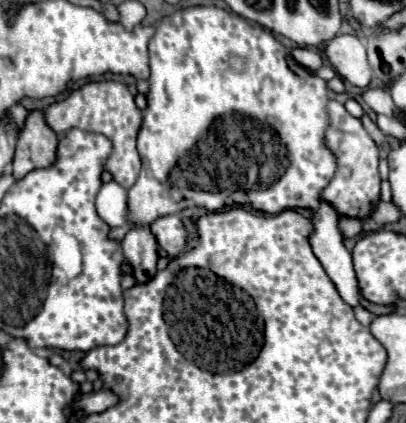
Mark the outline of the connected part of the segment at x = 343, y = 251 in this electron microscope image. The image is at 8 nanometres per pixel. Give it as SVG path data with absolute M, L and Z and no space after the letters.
M320 201L318 209L314 211L314 217L312 217L312 225L314 225L314 231L310 235L310 247L314 251L314 255L320 259L320 263L324 265L328 277L334 281L338 293L342 295L342 299L356 307L360 303L360 291L358 291L358 281L356 281L356 273L354 273L354 265L352 265L352 255L350 251L344 247L342 243L342 235L340 235L340 229L338 229L338 213L334 211L332 205L328 205L326 201Z

